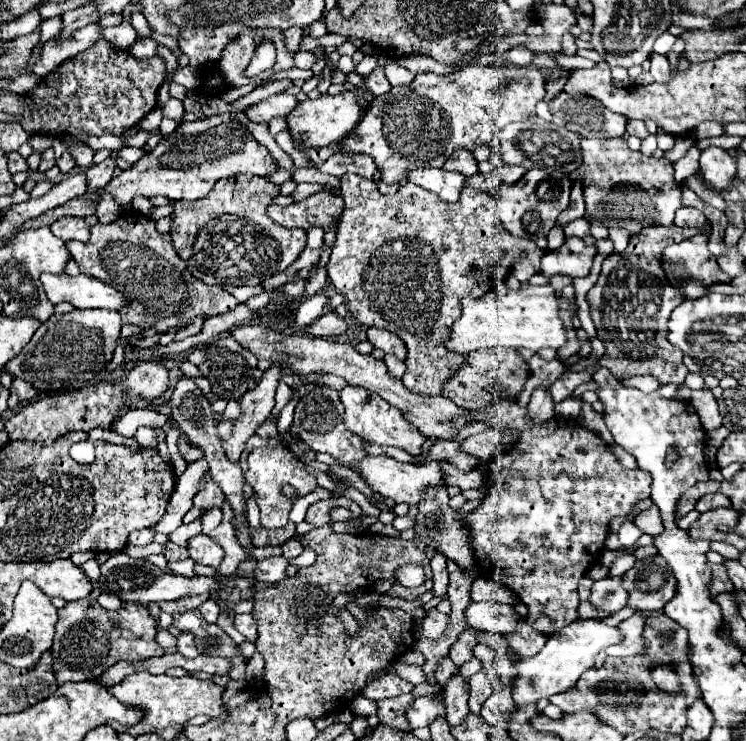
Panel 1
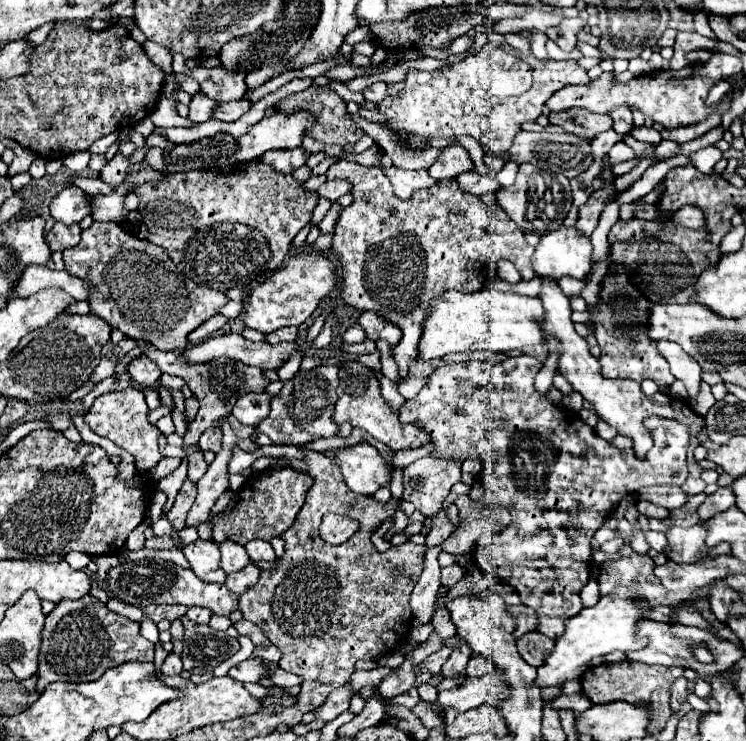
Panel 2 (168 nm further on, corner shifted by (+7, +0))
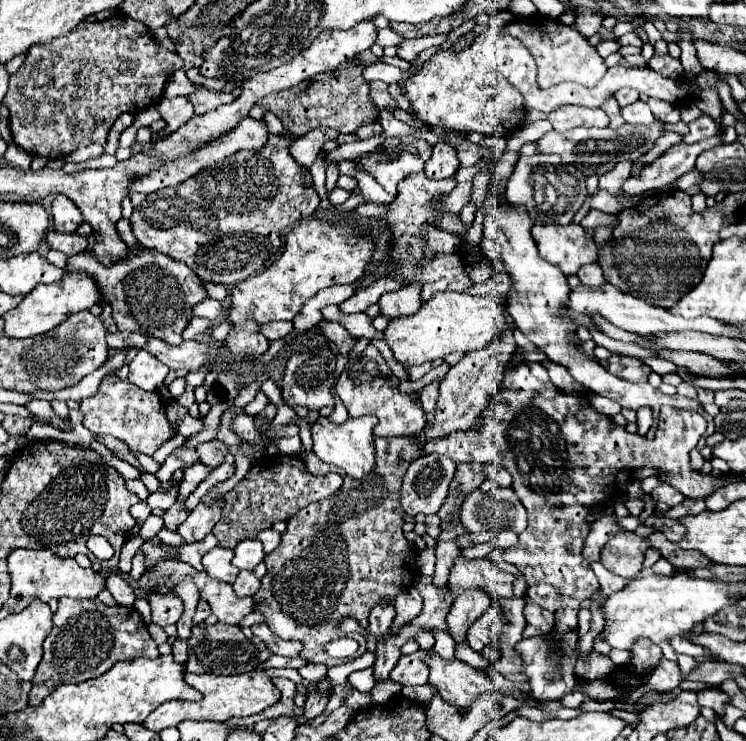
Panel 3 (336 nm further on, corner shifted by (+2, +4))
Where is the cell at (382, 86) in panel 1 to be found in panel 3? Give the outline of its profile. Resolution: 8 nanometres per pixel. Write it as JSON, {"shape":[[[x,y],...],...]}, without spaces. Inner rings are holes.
{"shape":[[[372,82],[370,84],[370,96],[372,96],[374,104],[382,110],[398,108],[398,102],[392,98],[392,94],[388,92],[388,84],[384,84],[384,82]]]}

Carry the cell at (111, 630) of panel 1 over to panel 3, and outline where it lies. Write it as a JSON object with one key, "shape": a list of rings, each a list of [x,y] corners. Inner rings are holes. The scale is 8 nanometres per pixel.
{"shape":[[[60,598],[54,614],[54,630],[44,642],[44,658],[32,678],[32,690],[28,702],[32,706],[42,700],[58,686],[66,682],[86,682],[108,672],[118,660],[132,660],[138,656],[156,658],[158,644],[150,638],[142,616],[126,606],[104,606],[98,598],[94,600],[72,600]]]}

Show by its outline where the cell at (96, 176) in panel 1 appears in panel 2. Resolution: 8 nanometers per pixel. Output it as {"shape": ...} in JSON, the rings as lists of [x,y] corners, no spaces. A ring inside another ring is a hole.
{"shape":[[[67,186],[65,190],[61,190],[53,202],[51,202],[51,216],[63,224],[73,224],[73,222],[81,222],[89,210],[87,210],[87,198],[89,194],[83,192],[77,186]]]}

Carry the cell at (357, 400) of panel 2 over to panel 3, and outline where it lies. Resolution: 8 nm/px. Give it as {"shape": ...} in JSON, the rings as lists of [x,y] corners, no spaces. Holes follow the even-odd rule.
{"shape":[[[368,344],[360,354],[348,360],[344,372],[336,382],[336,394],[348,408],[350,418],[364,414],[374,414],[378,418],[378,424],[374,426],[374,436],[412,436],[424,428],[426,412],[418,400],[414,400],[406,392],[400,392],[398,384],[400,380],[394,378],[382,354],[372,344]]]}

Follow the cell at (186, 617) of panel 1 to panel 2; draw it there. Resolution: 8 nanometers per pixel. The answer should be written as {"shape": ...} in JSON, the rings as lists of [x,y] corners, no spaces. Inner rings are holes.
{"shape":[[[187,616],[179,618],[185,628],[183,636],[183,668],[195,672],[191,668],[215,668],[223,660],[231,658],[239,650],[239,642],[229,638],[225,632],[217,632],[207,624],[195,624]]]}

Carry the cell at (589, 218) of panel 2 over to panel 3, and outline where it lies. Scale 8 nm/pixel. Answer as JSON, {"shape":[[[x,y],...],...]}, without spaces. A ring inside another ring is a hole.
{"shape":[[[716,134],[712,138],[706,138],[706,140],[700,140],[696,144],[676,144],[672,146],[664,156],[656,158],[654,164],[646,166],[638,176],[630,176],[622,190],[626,192],[626,196],[632,196],[632,194],[644,194],[644,192],[650,192],[650,190],[660,190],[672,182],[676,182],[682,174],[690,172],[694,168],[694,162],[696,158],[700,156],[700,152],[708,150],[708,148],[714,148],[714,146],[720,146],[722,144],[722,136]]]}

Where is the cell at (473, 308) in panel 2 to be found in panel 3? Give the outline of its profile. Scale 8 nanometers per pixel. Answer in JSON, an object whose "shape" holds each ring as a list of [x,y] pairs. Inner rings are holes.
{"shape":[[[438,292],[428,302],[424,302],[416,314],[390,320],[384,330],[384,342],[390,346],[394,358],[402,366],[416,366],[416,364],[432,362],[436,358],[444,358],[450,352],[480,350],[480,348],[488,346],[492,342],[492,338],[498,332],[502,332],[502,328],[504,328],[502,300],[506,300],[506,296],[470,296],[464,292]]]}

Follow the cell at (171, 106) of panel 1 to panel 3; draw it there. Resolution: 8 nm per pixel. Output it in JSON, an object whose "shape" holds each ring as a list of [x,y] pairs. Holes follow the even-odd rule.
{"shape":[[[318,128],[318,130],[308,132],[304,138],[298,138],[298,142],[294,140],[292,146],[290,146],[290,152],[292,152],[296,162],[300,162],[302,166],[310,168],[312,162],[316,160],[316,156],[318,156],[318,152],[322,150],[322,146],[328,140],[336,140],[336,138],[338,138],[336,130],[332,130],[332,128]]]}

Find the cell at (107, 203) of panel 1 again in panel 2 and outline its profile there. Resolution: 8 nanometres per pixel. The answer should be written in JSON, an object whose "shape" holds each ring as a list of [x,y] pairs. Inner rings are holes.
{"shape":[[[115,154],[115,158],[99,172],[99,178],[111,186],[117,186],[119,180],[125,178],[125,170],[129,168],[129,160],[123,154]]]}

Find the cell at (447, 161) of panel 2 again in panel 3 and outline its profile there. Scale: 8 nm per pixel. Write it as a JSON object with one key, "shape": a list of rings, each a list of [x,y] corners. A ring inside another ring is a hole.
{"shape":[[[444,142],[436,144],[432,148],[432,156],[430,160],[424,164],[424,174],[428,178],[452,178],[456,174],[456,170],[460,168],[456,150]]]}

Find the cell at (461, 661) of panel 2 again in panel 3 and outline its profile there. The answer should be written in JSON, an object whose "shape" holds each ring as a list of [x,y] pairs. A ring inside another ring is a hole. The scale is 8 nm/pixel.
{"shape":[[[466,590],[460,598],[454,600],[450,614],[446,618],[450,634],[456,642],[466,638],[466,630],[492,606],[492,598],[484,594],[484,590]]]}

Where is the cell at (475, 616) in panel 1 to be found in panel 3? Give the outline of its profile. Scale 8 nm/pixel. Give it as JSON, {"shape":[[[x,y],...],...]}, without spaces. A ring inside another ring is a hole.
{"shape":[[[528,604],[524,608],[524,616],[526,616],[526,628],[522,632],[524,638],[532,638],[538,634],[546,634],[552,630],[554,626],[554,618],[552,612],[536,606],[536,604]]]}

